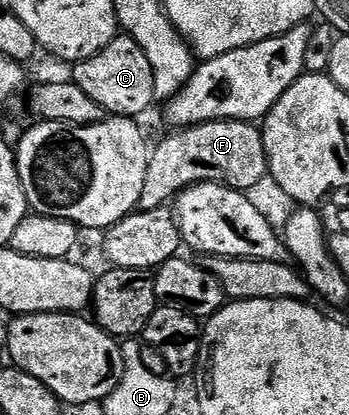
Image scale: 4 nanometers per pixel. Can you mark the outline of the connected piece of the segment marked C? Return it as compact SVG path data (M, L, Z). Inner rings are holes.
M129 35L115 36L105 50L93 54L93 58L78 61L74 68L73 82L111 116L139 118L142 112L150 110L151 104L156 103L153 66L149 66L145 50L141 50L141 46L137 46L135 39Z

